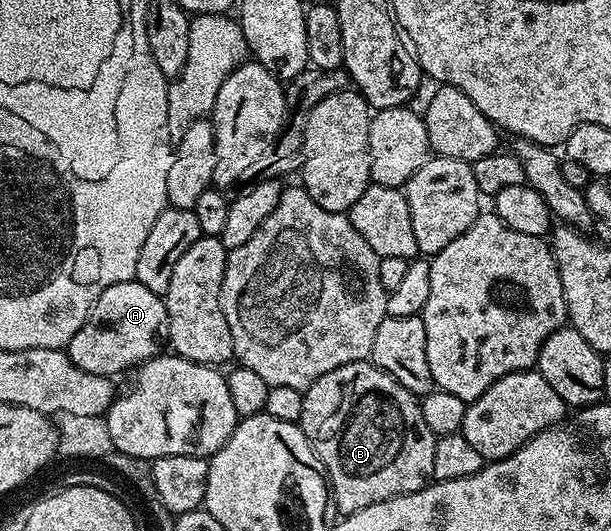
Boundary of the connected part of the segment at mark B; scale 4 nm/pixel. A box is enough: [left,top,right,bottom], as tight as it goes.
[299,360,438,515]

